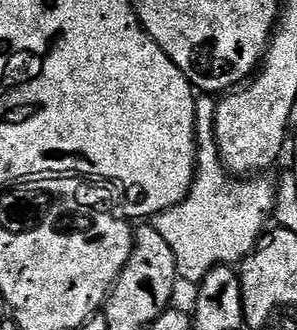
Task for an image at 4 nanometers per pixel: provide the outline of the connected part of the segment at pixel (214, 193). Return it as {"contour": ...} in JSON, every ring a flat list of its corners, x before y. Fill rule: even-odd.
{"contour":[[199,97,195,100,195,179,191,182,191,192,183,203,162,211,153,219,157,233,161,233,161,237,165,237,165,242,169,244,169,249,173,249,178,278,192,285,202,283,214,267,235,265,248,258,268,226,267,218,275,211,275,187,267,177,236,177,220,161,215,140,215,105,216,100,211,97]]}

